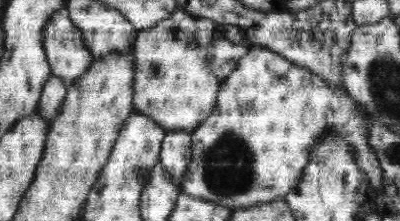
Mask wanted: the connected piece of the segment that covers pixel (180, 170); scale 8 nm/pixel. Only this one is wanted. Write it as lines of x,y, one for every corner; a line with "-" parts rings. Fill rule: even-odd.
168,130
164,136
159,163
170,173
174,184
178,187
184,175
184,170
191,160
191,134
182,130

